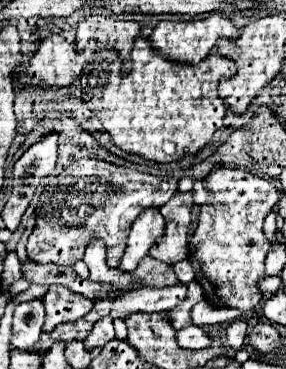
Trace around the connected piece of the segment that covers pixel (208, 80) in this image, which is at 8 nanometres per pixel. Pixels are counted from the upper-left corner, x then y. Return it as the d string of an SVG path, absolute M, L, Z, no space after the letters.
M149 40L141 46L135 44L131 62L131 72L123 76L121 58L105 48L99 50L79 80L83 102L101 120L111 142L127 154L137 154L157 164L177 162L185 154L195 156L223 126L225 106L217 96L217 86L223 78L237 74L235 62L211 52L197 66L179 66L153 50Z

